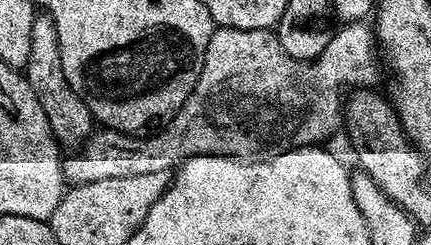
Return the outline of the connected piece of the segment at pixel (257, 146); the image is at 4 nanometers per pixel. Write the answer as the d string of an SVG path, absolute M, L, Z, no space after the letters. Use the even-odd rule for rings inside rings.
M347 22L344 23L342 27L343 29L341 29L340 32L338 29L338 31L336 31L334 35L332 35L331 41L329 42L329 46L325 46L325 50L319 55L316 60L298 60L297 58L293 58L289 54L285 54L285 50L281 46L281 42L279 41L278 35L276 35L274 31L265 28L262 28L261 30L237 30L236 28L216 27L215 32L209 38L209 50L205 50L205 62L201 66L201 74L197 78L197 86L193 86L193 94L189 94L189 98L183 103L183 105L181 106L181 110L178 112L178 114L176 114L171 120L167 121L166 125L158 129L158 131L156 131L154 134L128 134L125 132L113 132L110 130L96 131L94 135L92 135L90 139L88 139L86 143L82 145L81 151L83 151L83 153L81 153L80 156L71 156L69 158L66 157L66 159L63 160L64 181L66 181L68 185L74 186L76 184L88 184L89 182L101 182L101 178L129 178L130 176L136 176L137 174L157 174L157 170L165 170L166 172L171 172L172 169L182 164L183 161L188 160L188 158L191 156L234 156L237 160L268 160L270 156L276 156L277 154L285 154L286 152L292 152L294 148L309 148L312 146L322 145L324 142L327 142L323 140L329 139L330 136L338 130L338 128L340 131L341 125L344 123L345 120L345 97L348 95L348 93L350 93L352 90L374 89L376 87L375 83L377 83L379 80L379 60L381 64L381 56L380 53L377 51L377 41L372 25L367 22Z

